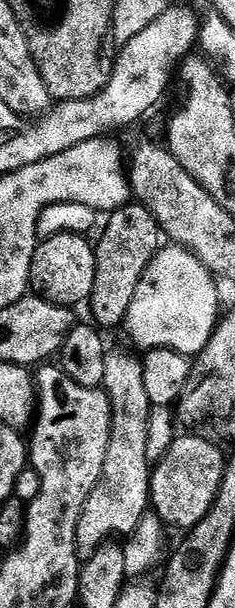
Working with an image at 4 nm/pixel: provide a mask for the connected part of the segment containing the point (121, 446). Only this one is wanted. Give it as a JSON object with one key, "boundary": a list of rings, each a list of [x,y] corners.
{"boundary":[[[118,349],[106,354],[106,379],[104,388],[110,396],[112,422],[108,455],[104,459],[104,471],[84,503],[80,523],[76,527],[76,547],[79,562],[92,559],[106,541],[117,538],[117,533],[129,535],[138,530],[138,525],[151,508],[150,478],[152,463],[148,459],[148,419],[151,403],[144,387],[142,357]]]}

